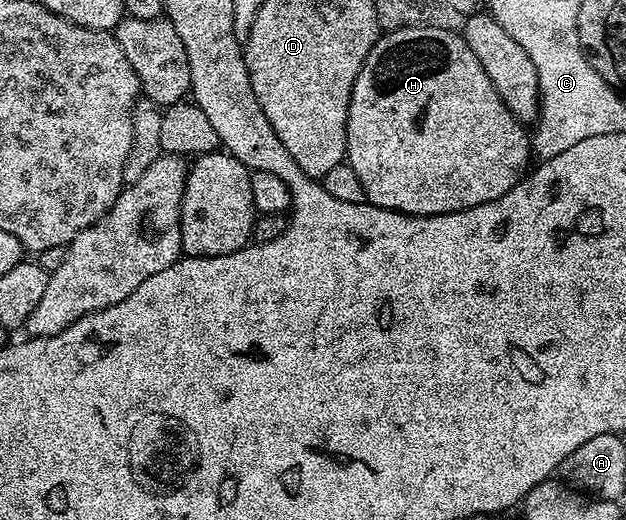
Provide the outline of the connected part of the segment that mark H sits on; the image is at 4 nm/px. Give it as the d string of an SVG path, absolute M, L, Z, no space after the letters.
M420 26L419 28L403 28L382 33L371 52L365 57L363 68L355 80L355 88L351 92L351 104L347 112L347 148L345 157L351 168L363 180L365 201L372 206L397 210L401 214L450 214L467 208L475 208L479 204L487 204L491 200L499 200L503 192L507 192L525 177L530 169L531 134L526 123L520 122L503 104L499 92L495 92L495 84L491 84L491 76L483 72L483 64L475 60L475 52L467 48L464 37L456 34L456 29L443 26Z

